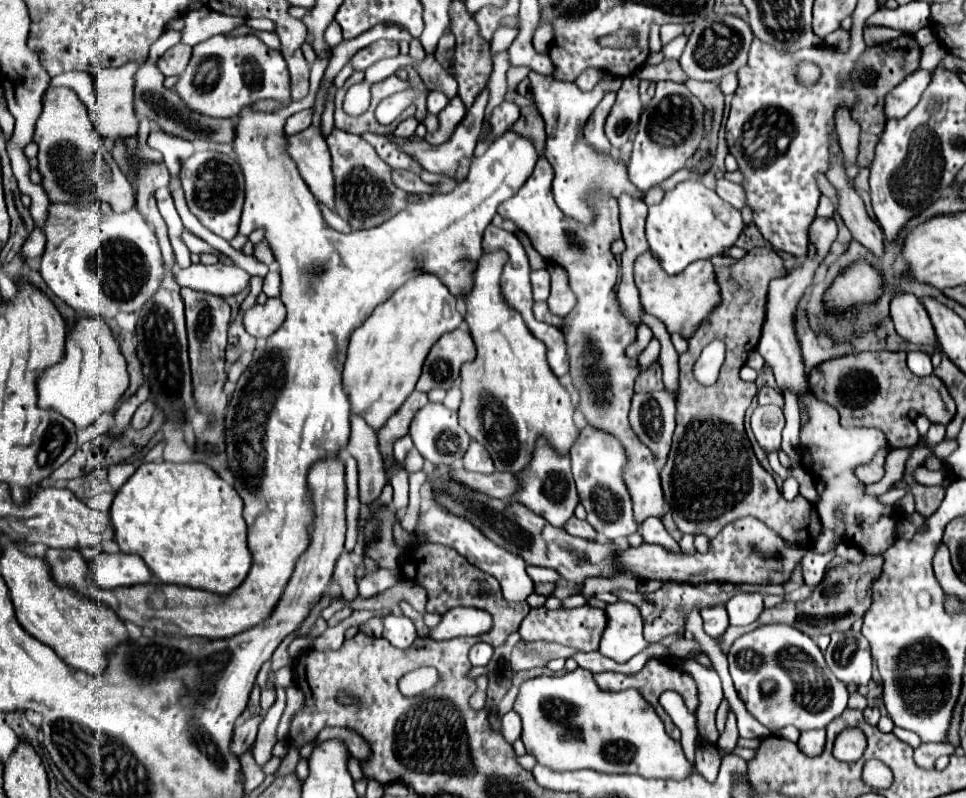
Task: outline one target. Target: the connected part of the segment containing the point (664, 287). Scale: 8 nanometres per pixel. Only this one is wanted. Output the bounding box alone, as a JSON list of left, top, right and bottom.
[633,250,721,338]

